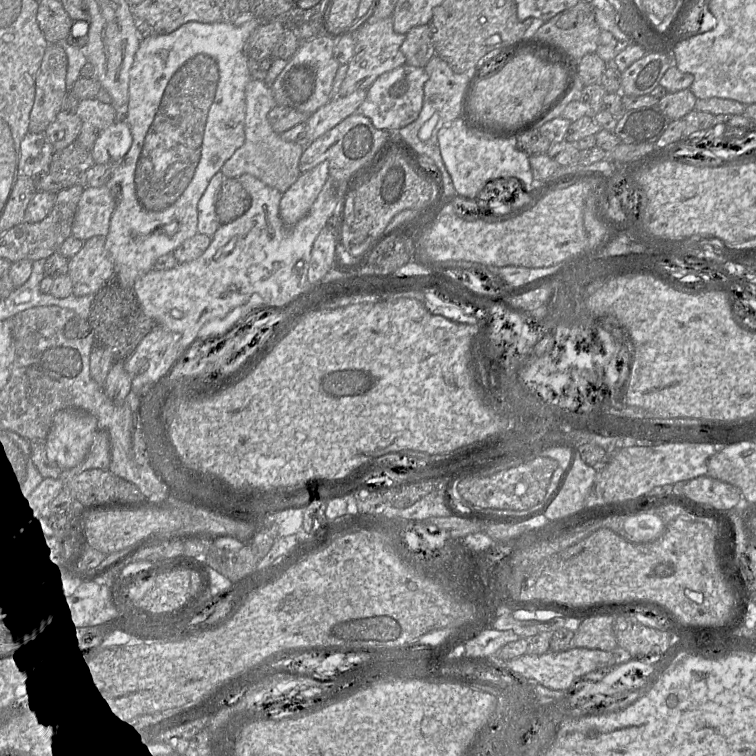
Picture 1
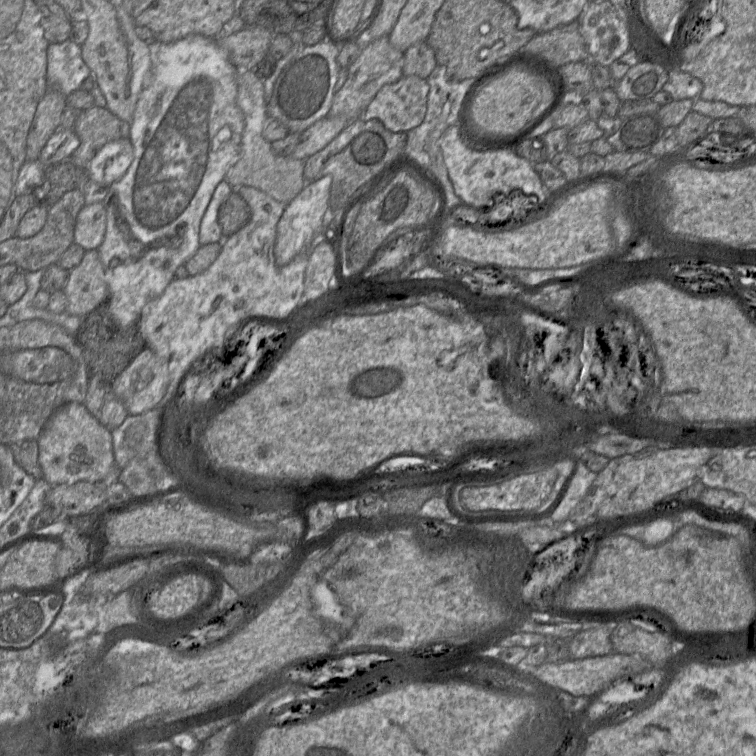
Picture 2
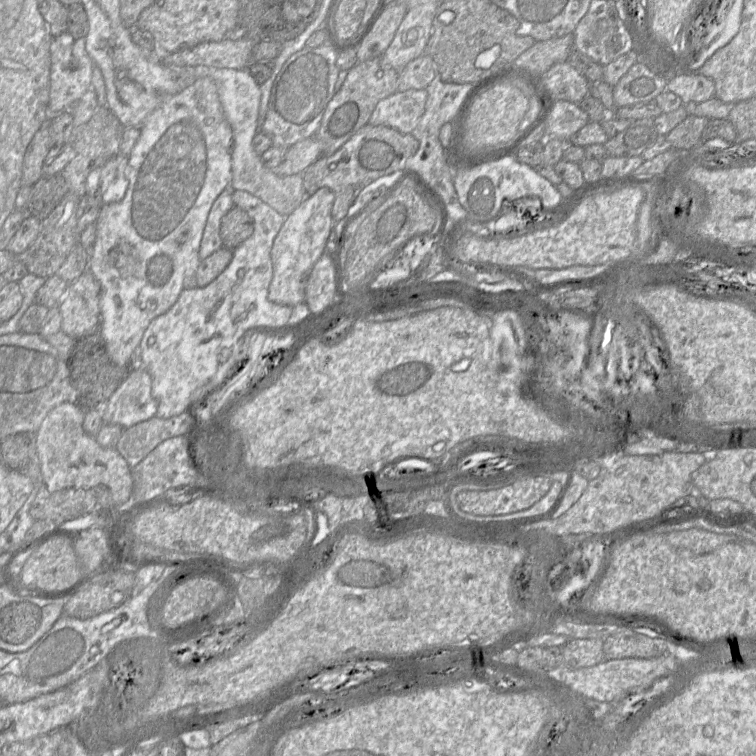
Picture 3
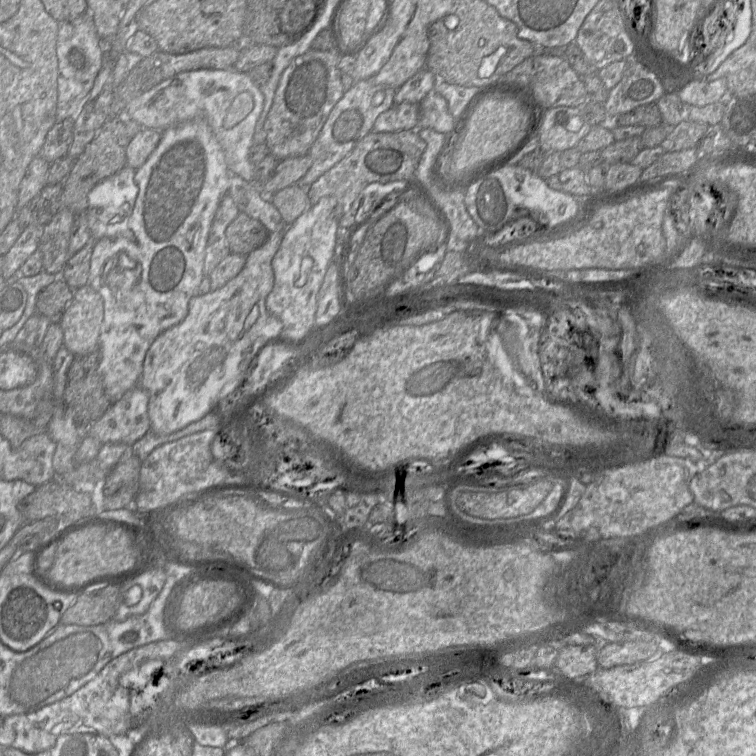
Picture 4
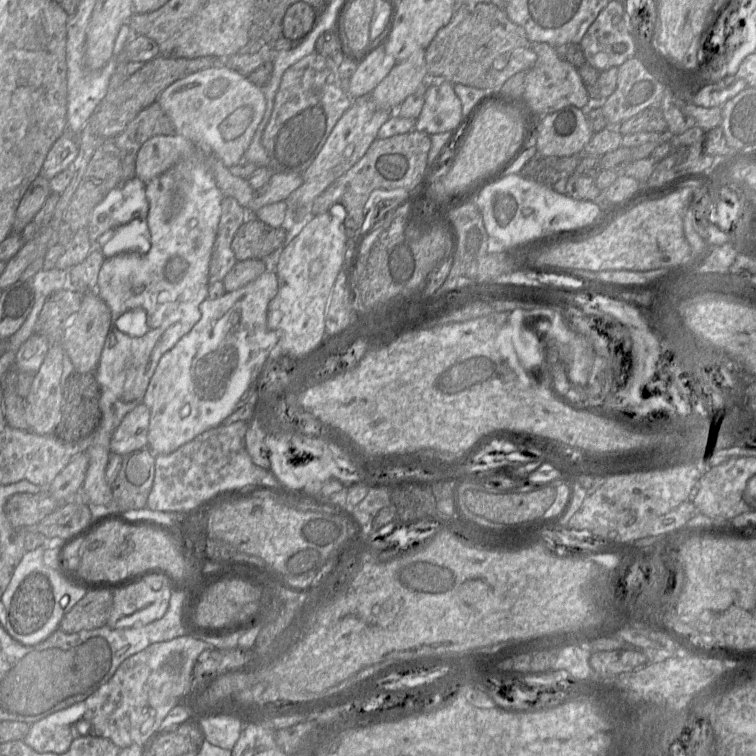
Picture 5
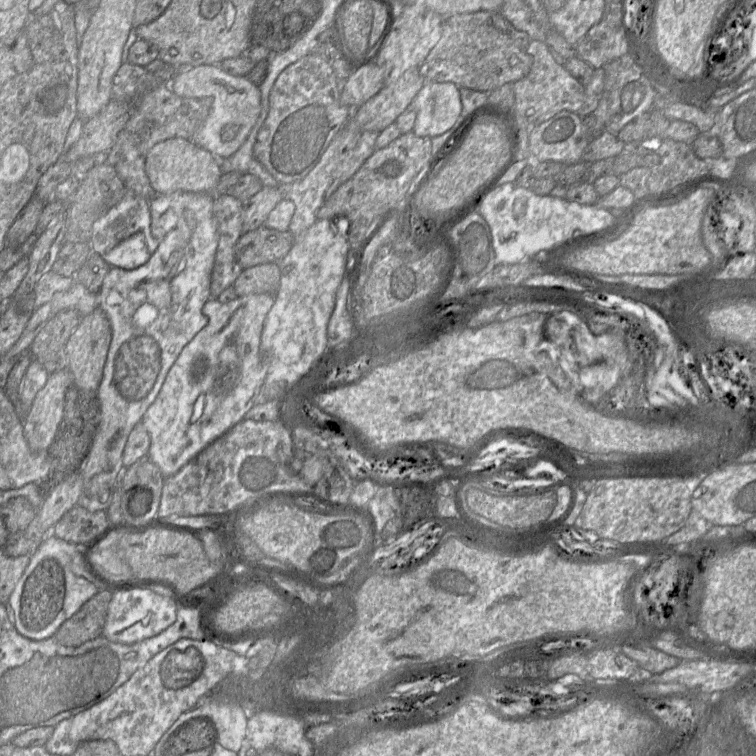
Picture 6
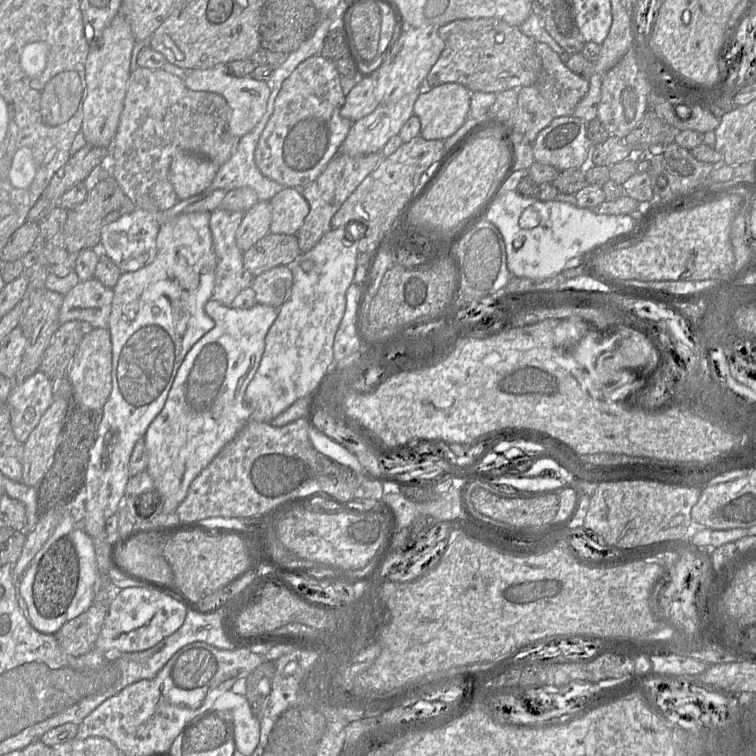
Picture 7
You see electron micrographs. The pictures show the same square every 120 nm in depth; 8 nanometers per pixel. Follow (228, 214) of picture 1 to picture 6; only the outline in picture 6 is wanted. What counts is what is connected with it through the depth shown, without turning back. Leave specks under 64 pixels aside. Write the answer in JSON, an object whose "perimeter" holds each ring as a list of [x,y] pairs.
{"perimeter":[[[265,228],[242,233],[235,245],[235,255],[243,269],[266,263],[278,263],[294,245],[294,236],[288,231]]]}

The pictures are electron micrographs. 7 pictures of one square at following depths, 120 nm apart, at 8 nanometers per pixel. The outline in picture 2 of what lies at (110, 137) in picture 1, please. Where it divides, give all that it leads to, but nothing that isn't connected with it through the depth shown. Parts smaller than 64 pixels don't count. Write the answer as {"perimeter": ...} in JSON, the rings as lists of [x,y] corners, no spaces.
{"perimeter":[[[120,137],[105,144],[90,161],[88,178],[109,187],[127,171],[133,160],[133,145],[130,138]]]}

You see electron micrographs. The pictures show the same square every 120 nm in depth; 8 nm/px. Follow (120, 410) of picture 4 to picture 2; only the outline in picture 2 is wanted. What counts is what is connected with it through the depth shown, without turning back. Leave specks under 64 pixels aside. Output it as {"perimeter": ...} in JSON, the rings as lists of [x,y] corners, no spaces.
{"perimeter":[[[144,347],[111,383],[111,392],[122,402],[128,415],[139,415],[159,405],[168,384],[166,363]]]}

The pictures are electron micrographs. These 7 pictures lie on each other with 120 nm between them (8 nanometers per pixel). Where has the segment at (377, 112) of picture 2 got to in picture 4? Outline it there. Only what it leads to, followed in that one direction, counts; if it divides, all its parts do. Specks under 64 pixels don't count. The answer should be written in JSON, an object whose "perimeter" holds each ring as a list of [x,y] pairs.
{"perimeter":[[[411,102],[394,104],[377,117],[373,130],[376,132],[395,132],[417,129],[419,127],[419,119],[420,104]]]}

